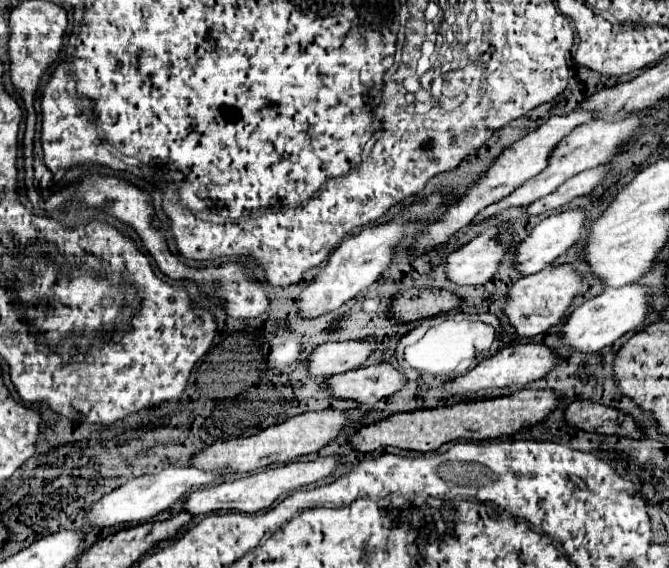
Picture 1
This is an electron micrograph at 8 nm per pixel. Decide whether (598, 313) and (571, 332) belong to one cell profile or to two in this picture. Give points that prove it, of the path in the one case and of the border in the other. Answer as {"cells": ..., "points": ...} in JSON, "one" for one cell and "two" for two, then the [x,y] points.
{"cells":"one","points":[[585,322]]}

